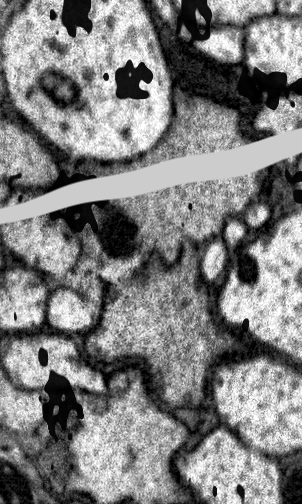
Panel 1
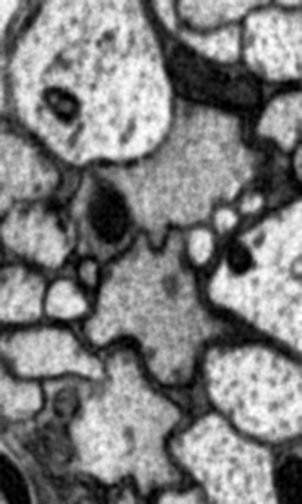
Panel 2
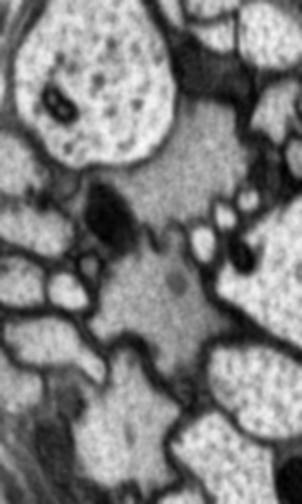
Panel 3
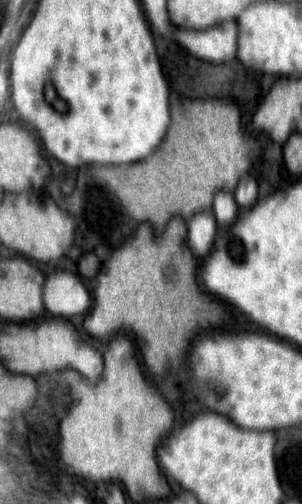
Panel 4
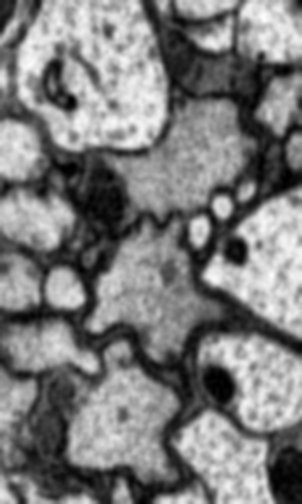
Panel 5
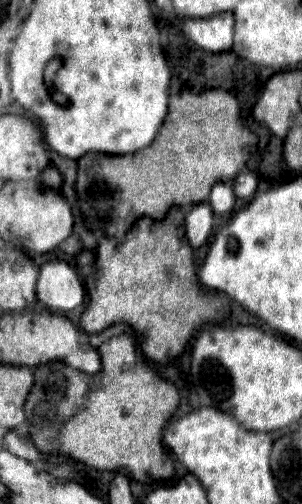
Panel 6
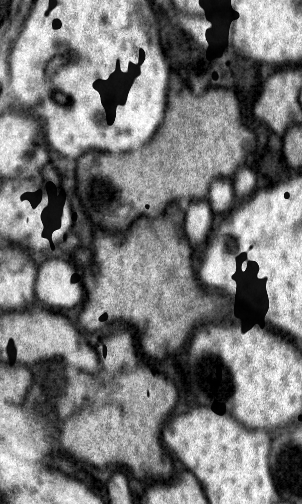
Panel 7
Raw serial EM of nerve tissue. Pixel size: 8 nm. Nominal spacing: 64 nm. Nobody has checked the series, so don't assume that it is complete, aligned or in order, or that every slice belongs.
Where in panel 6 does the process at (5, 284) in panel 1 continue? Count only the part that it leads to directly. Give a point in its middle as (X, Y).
(9, 279)

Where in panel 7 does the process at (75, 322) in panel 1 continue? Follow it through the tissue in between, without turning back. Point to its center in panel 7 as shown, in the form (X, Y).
(58, 286)

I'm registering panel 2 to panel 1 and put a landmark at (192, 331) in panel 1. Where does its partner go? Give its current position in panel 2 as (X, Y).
(182, 315)

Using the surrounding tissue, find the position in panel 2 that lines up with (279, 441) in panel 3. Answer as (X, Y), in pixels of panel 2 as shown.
(275, 438)

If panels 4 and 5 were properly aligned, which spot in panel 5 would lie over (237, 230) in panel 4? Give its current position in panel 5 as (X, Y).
(238, 233)

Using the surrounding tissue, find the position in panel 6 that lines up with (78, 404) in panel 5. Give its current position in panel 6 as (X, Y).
(78, 402)

